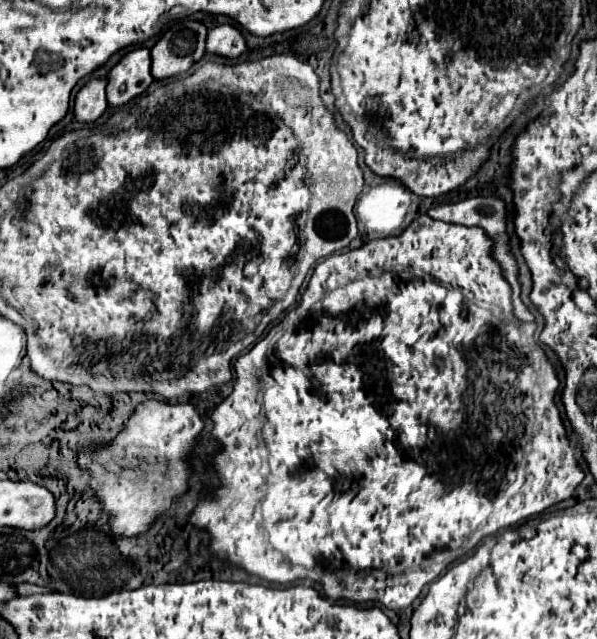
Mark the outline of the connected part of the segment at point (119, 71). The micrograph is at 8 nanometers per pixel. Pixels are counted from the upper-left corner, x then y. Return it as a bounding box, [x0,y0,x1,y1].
[106,47,150,107]

